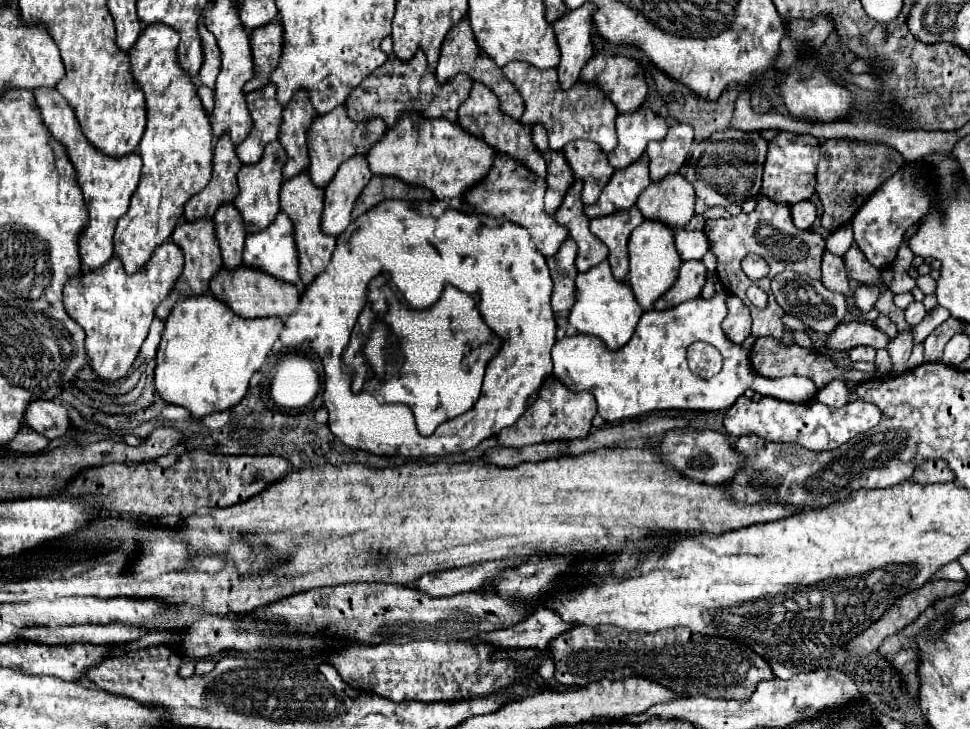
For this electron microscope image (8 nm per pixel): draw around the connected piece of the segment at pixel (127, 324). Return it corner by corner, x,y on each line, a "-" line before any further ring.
174,242
160,244
148,264
136,274
126,274
118,256
94,272
82,272
64,286
64,308
86,332
90,366
102,380
118,380
132,368
158,304
170,294
182,274
182,250

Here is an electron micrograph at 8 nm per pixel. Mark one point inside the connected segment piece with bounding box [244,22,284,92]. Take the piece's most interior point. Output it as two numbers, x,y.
266,42

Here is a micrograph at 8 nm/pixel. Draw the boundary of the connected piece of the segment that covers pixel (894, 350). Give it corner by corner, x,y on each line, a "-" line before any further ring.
912,330
908,332
902,332
898,334
896,338
892,338
888,342
888,354
892,358
892,374
904,374
906,372
906,362
908,362
908,356
912,352
912,346
914,346
914,334

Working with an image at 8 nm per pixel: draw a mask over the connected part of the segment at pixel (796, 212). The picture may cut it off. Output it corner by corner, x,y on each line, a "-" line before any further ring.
810,200
794,204
792,206
792,220
794,220
796,228
812,228
812,224
816,220
816,206

